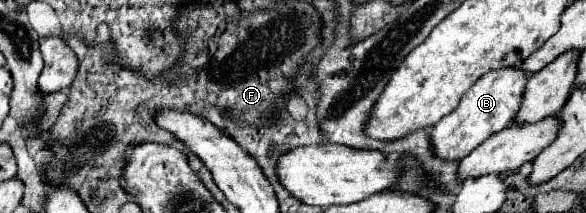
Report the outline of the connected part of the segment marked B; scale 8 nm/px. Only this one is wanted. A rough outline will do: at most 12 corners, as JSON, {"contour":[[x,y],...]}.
{"contour":[[485,73],[429,131],[463,159],[515,121],[531,73]]}

